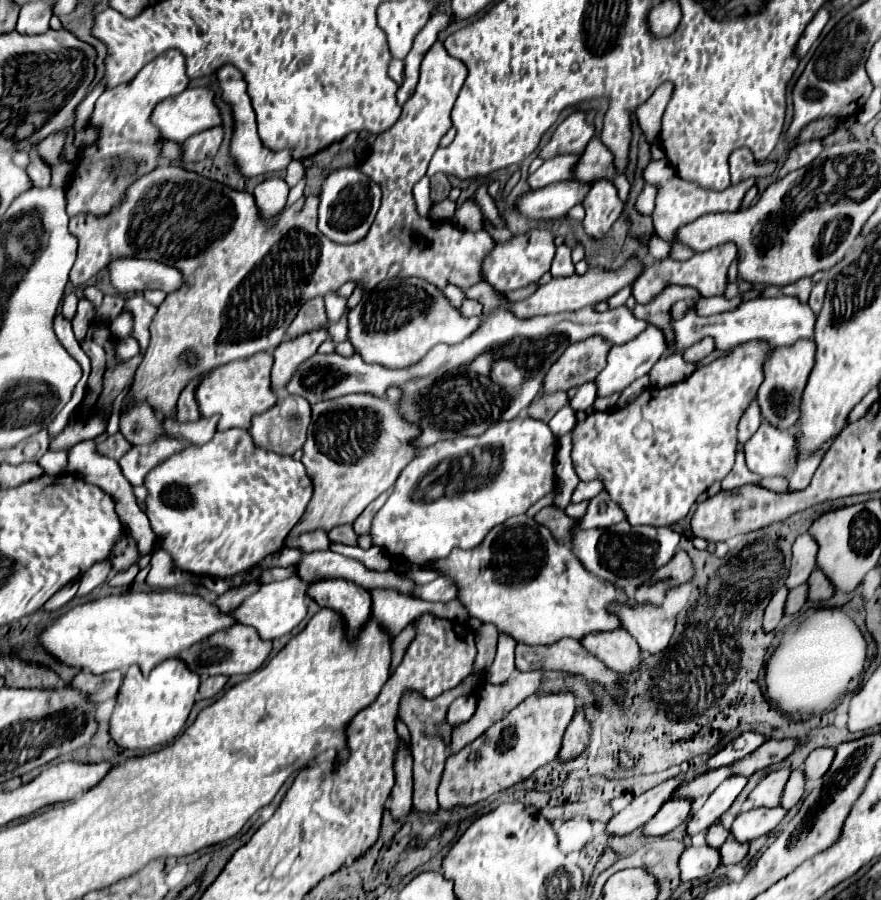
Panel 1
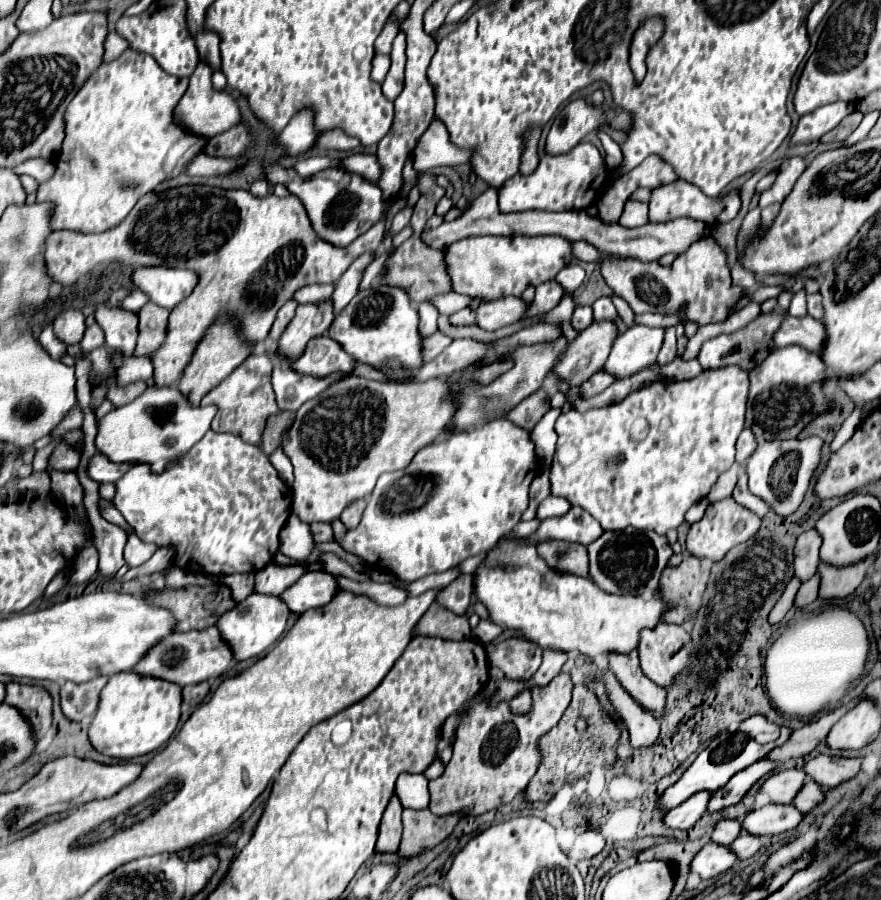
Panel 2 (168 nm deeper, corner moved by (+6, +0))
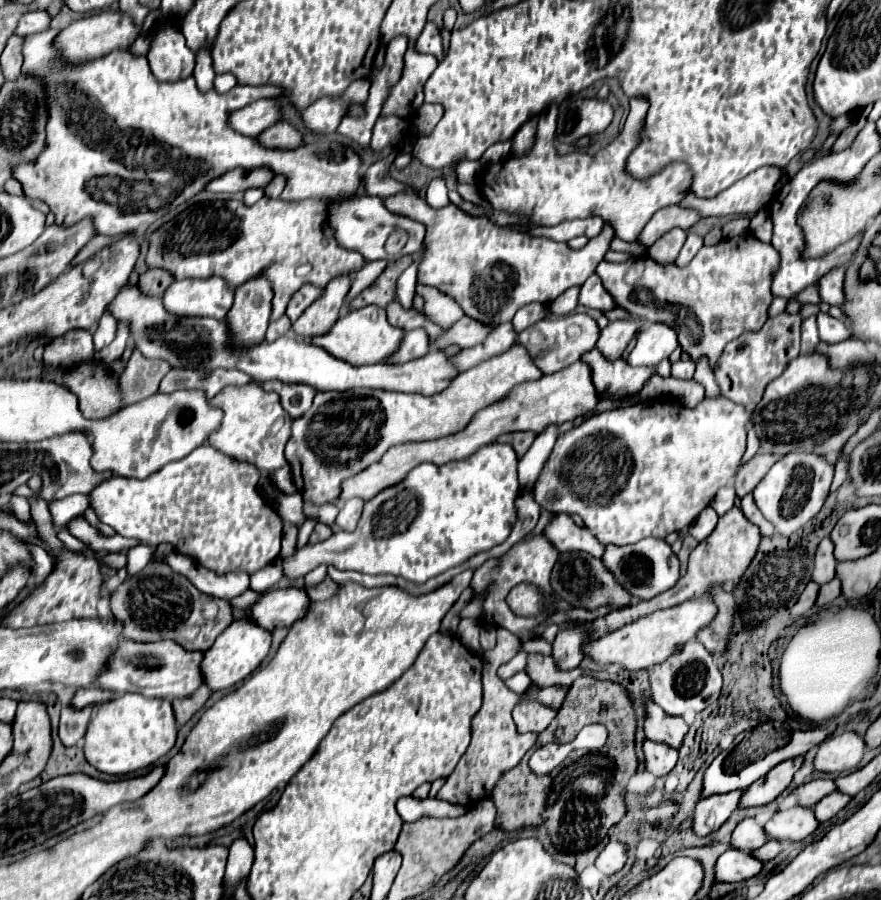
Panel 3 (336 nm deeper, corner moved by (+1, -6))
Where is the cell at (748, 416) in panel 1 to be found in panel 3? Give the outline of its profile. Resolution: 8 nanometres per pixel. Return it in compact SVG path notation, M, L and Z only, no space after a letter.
M760 452L746 466L740 466L740 470L736 472L736 478L734 478L738 498L744 498L746 494L750 494L778 460L780 460L780 456L776 456L776 454Z

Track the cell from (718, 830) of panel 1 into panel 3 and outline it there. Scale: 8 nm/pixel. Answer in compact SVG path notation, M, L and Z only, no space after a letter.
M744 818L736 830L732 832L732 846L744 852L754 852L760 846L764 846L768 840L766 832L762 826L756 824L754 818Z

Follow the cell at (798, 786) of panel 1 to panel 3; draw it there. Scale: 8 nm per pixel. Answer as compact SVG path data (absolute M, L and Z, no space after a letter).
M834 792L834 794L826 796L826 798L822 798L822 802L818 802L818 806L814 806L818 822L826 822L832 816L836 816L850 800L852 798L848 794L842 794L842 792Z

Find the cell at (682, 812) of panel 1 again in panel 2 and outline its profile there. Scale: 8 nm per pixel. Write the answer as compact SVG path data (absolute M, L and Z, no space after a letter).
M695 792L693 796L689 796L683 804L679 804L677 808L669 810L663 816L663 824L667 828L679 828L679 830L689 830L703 814L705 814L705 804L709 802L711 792Z

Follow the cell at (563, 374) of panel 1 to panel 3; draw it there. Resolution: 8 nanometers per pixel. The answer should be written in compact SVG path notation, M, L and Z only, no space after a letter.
M626 318L626 320L616 320L610 322L598 338L598 350L608 358L608 360L618 360L622 356L622 352L626 350L626 346L630 344L630 340L642 330L644 320L640 318Z

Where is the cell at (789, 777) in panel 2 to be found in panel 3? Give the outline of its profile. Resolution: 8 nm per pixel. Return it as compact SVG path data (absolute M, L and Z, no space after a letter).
M812 780L808 784L802 784L800 788L794 790L794 794L798 794L800 804L806 808L814 808L824 796L836 792L836 784L834 780Z

